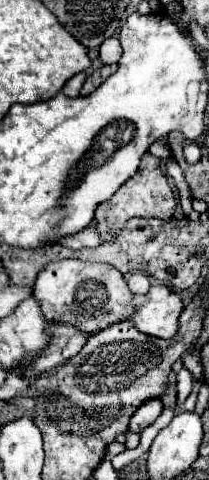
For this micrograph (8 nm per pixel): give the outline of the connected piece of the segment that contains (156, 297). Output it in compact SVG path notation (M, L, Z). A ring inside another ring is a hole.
M156 284L144 296L134 296L134 326L156 338L172 338L178 332L178 318L184 302L166 284Z

